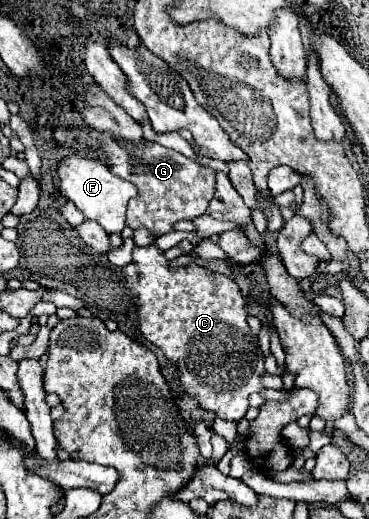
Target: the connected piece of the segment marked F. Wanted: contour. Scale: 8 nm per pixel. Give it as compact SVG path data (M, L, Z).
M69 156L61 166L59 166L59 188L61 194L75 202L75 206L89 218L101 224L109 234L121 232L125 228L125 212L127 212L127 202L137 194L135 186L115 174L109 172L109 168L97 160L89 158L79 158L79 156Z

